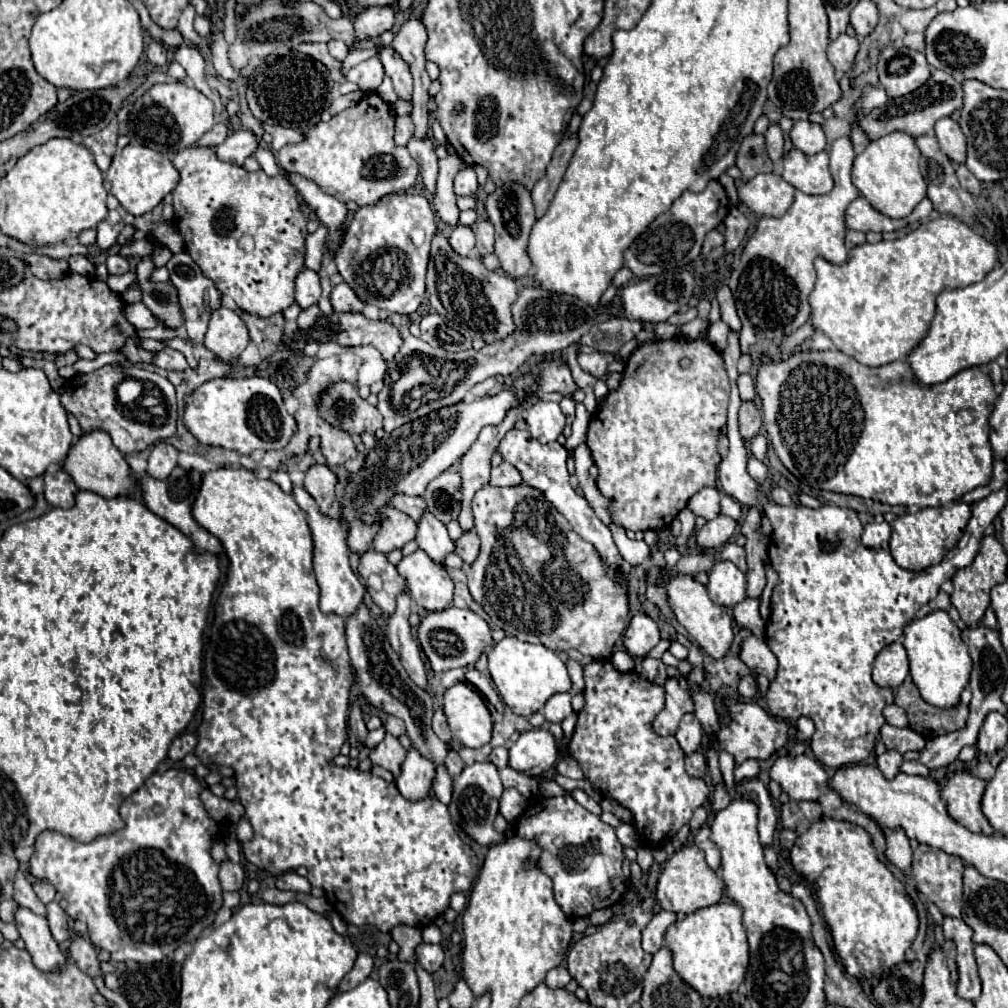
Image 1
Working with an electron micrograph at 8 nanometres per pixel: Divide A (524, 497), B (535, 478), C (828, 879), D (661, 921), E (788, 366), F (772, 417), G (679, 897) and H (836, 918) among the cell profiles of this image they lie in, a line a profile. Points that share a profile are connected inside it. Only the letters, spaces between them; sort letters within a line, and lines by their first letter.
A
B
C H
D
E F
G

